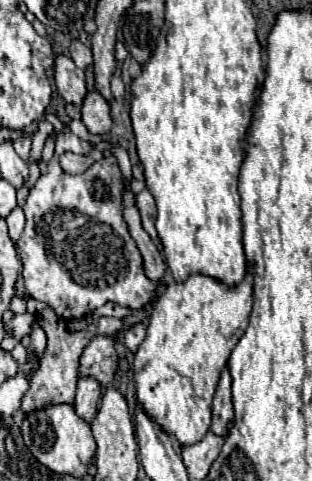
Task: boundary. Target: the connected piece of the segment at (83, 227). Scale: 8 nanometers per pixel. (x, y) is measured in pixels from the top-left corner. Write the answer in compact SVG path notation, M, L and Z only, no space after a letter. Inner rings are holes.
M66 126L64 132L56 134L56 154L48 162L48 172L44 176L40 176L38 182L30 188L30 194L28 194L28 200L24 206L26 228L24 228L24 234L20 236L20 240L16 242L22 264L24 264L22 276L26 282L26 290L32 298L42 300L50 308L54 308L56 314L62 316L64 320L80 318L86 312L102 306L108 300L120 302L120 306L126 306L132 310L142 310L152 300L156 284L144 274L142 256L140 256L138 246L134 244L134 240L128 232L128 226L124 222L124 216L122 216L122 184L124 184L124 180L122 180L120 166L118 166L116 158L110 156L100 162L94 162L84 174L72 176L72 174L66 174L58 164L58 158L66 150L90 154L92 146L88 142L80 140L78 136L74 136L70 132L70 128ZM96 180L100 180L106 186L108 198L100 200L92 194Z

